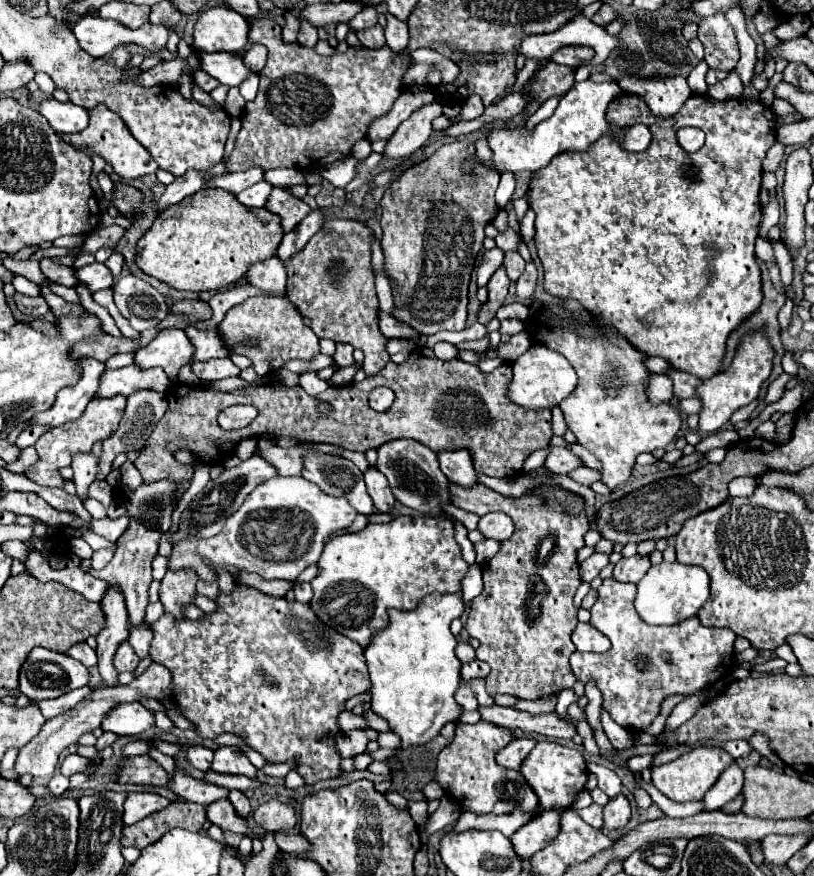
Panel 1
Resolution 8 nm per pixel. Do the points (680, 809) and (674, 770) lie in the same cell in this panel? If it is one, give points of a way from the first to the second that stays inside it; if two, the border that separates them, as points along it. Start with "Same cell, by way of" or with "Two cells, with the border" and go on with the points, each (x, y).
Two cells, with the border (652, 782), (653, 785), (657, 787), (657, 789), (665, 797), (668, 797), (670, 800), (676, 801), (677, 803), (686, 803), (691, 801), (703, 800)

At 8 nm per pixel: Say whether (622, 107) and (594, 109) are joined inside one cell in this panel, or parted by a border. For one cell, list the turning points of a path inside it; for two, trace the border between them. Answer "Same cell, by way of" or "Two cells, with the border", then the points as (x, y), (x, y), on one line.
Two cells, with the border (651, 135), (649, 128), (643, 124), (636, 124), (628, 129), (618, 131), (612, 128), (607, 120), (606, 112), (608, 111), (608, 106), (622, 92)

